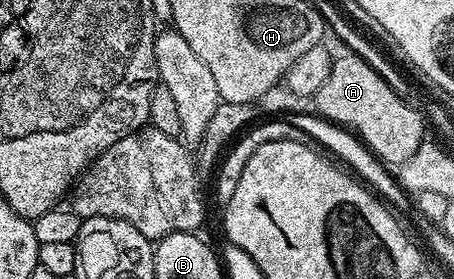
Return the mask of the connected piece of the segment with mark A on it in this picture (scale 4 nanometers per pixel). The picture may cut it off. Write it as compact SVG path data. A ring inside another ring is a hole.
M353 54L345 55L331 63L328 78L324 78L324 86L320 86L312 104L318 107L323 121L338 124L354 133L386 166L408 163L427 139L428 124L423 113L398 97L368 62Z

